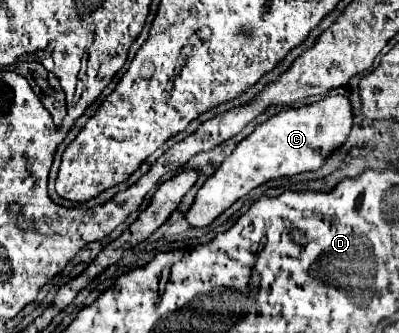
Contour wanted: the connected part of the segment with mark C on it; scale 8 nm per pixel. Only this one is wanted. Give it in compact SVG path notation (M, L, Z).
M333 95L323 101L303 105L297 109L285 109L271 119L259 123L255 131L245 137L235 151L225 157L219 169L197 191L191 209L185 219L191 227L207 227L217 215L231 207L239 197L259 187L269 179L297 175L303 171L317 171L323 159L347 141L353 125L353 109L347 95Z

